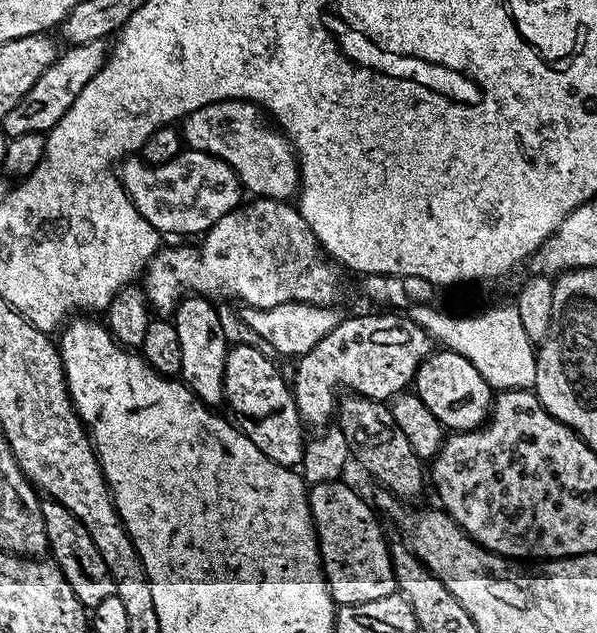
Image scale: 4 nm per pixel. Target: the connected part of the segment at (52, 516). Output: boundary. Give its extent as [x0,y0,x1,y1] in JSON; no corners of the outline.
[40,499,117,610]

